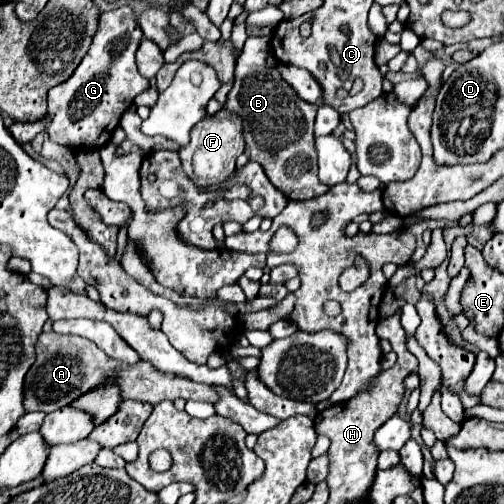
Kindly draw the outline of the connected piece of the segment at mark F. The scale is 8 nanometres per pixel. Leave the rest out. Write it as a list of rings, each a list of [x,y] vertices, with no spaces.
[[[221,109],[217,115],[207,115],[191,129],[189,145],[179,149],[181,169],[187,173],[187,177],[193,183],[197,183],[197,187],[217,187],[233,175],[235,161],[243,153],[243,149],[245,149],[245,141],[243,141],[243,125],[239,115]]]

